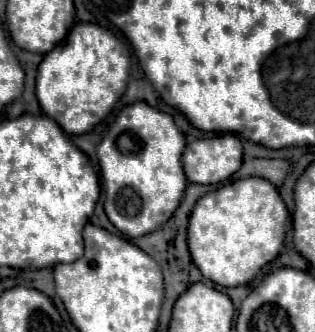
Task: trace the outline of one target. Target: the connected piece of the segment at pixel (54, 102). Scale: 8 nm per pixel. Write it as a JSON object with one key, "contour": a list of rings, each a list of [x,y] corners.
{"contour":[[[76,23],[68,37],[56,45],[38,67],[38,103],[68,135],[90,133],[126,91],[128,69],[130,49],[114,33],[94,23]]]}

